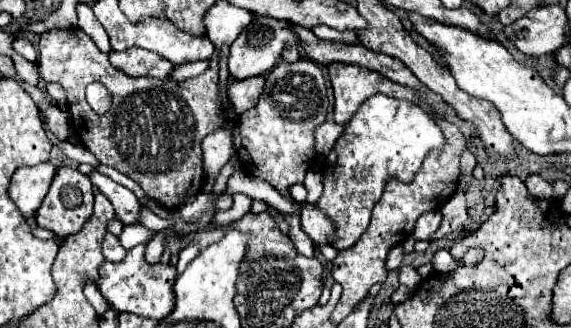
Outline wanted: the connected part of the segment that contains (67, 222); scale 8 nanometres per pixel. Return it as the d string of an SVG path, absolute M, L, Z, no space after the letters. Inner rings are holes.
M62 167L56 171L50 191L44 197L40 209L36 211L36 223L38 223L38 227L54 231L58 237L74 235L74 233L78 233L78 229L82 229L82 225L90 217L92 199L94 199L94 195L92 195L92 183L90 183L88 175L82 175L78 169L72 169L72 167Z

